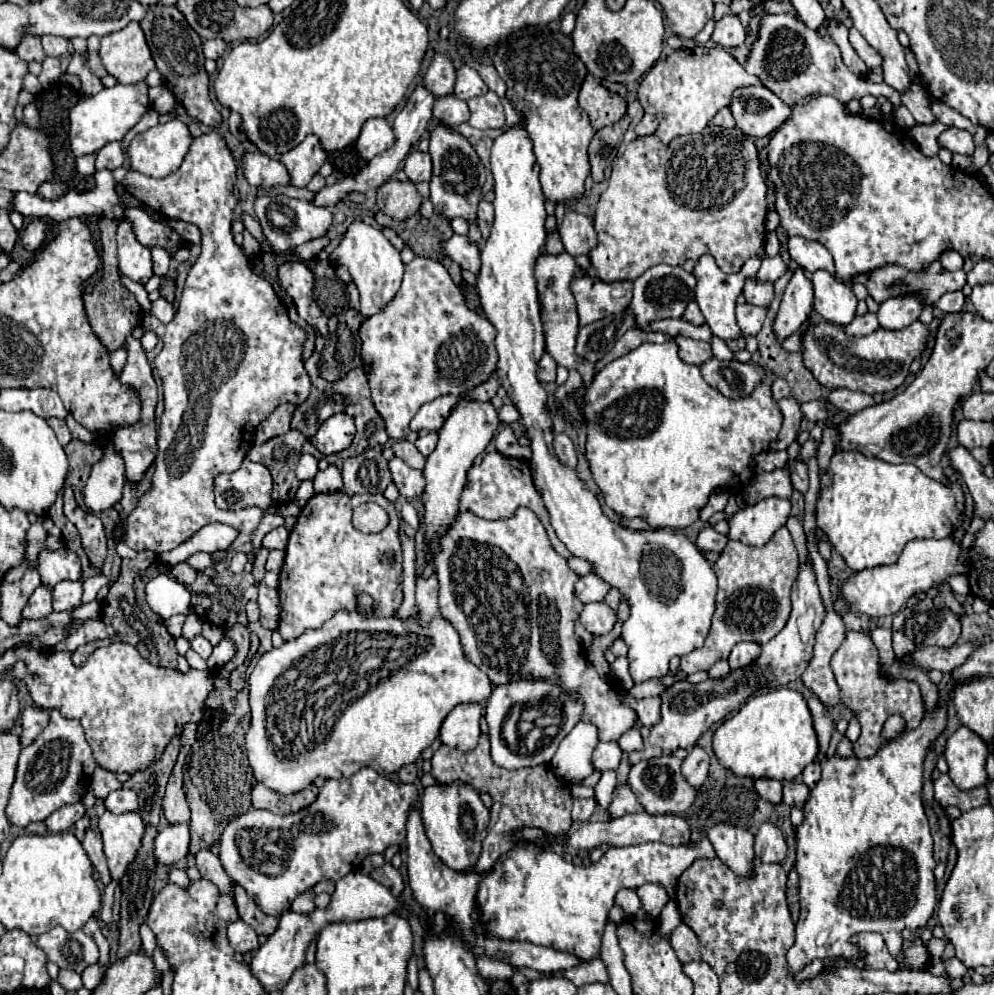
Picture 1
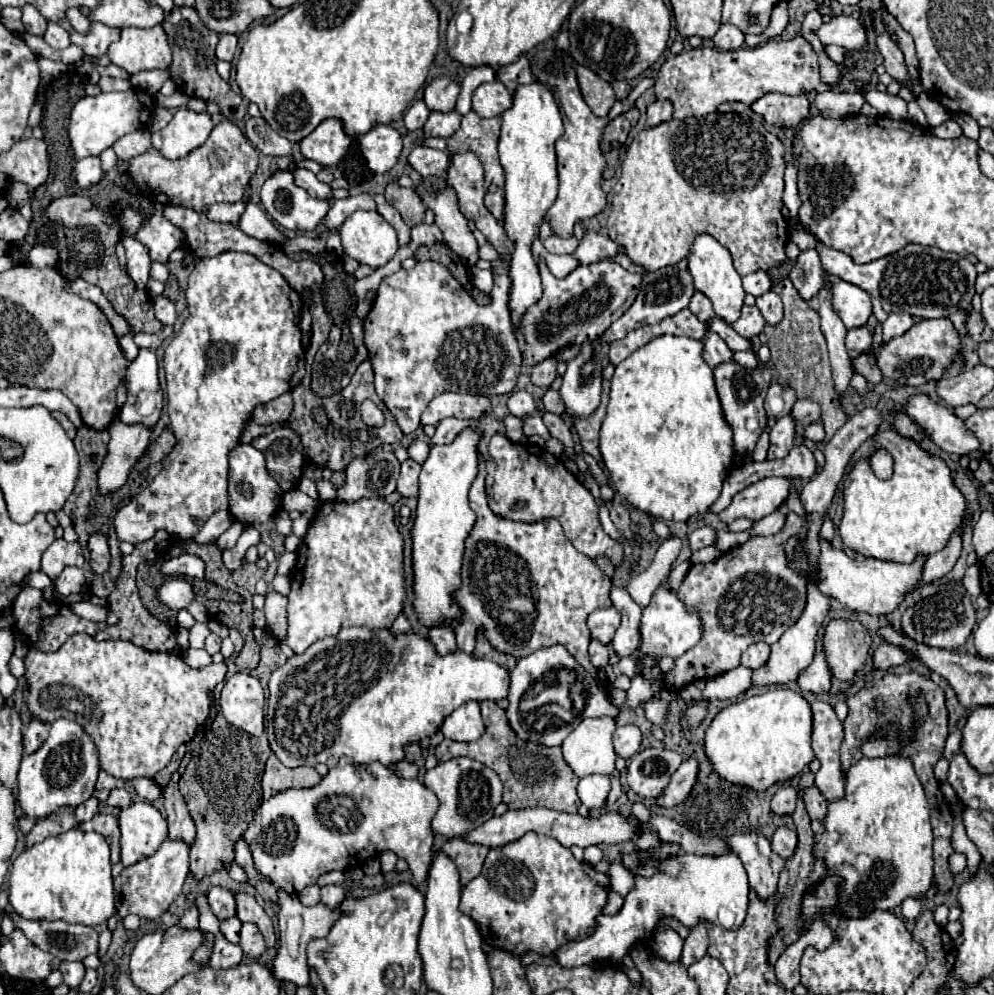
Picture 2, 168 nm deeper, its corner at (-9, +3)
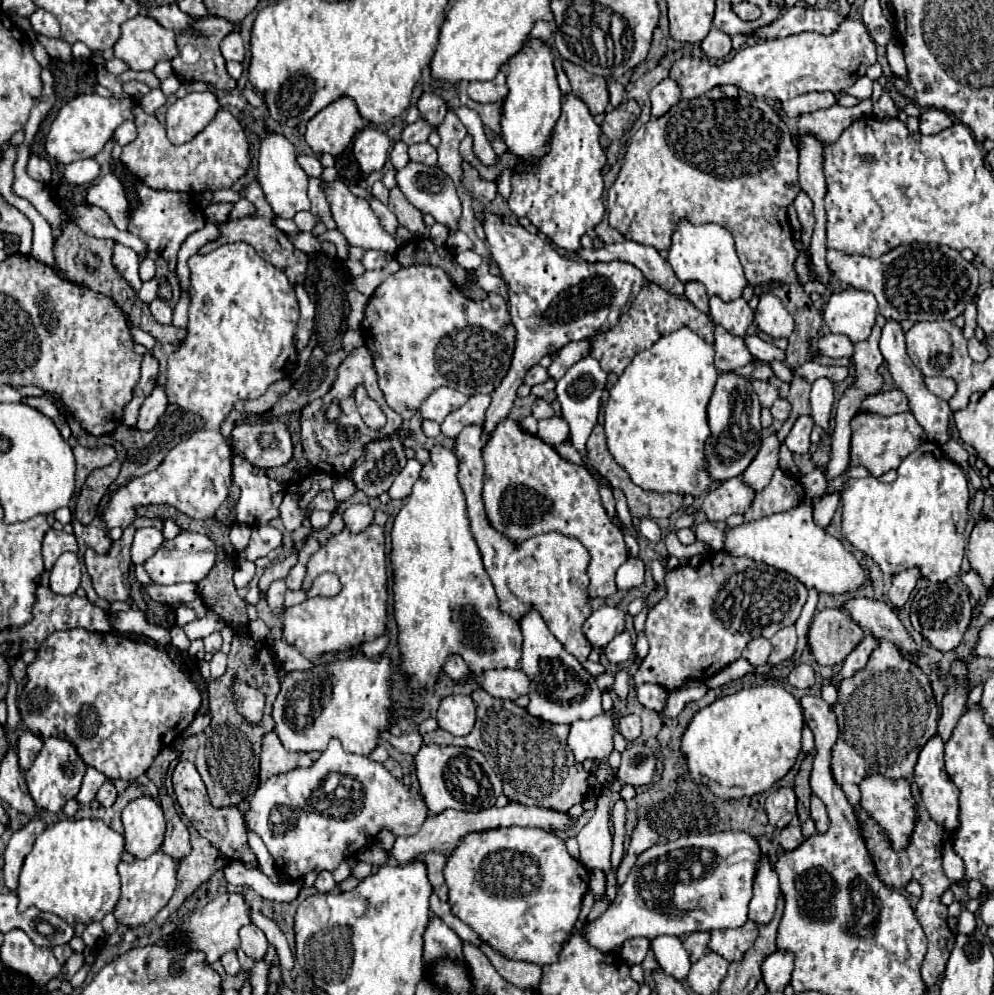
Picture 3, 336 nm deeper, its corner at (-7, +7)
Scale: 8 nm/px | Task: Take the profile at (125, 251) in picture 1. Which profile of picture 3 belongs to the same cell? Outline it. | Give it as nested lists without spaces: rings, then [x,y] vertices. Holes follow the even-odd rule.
[[[115,244],[113,266],[129,282],[129,286],[133,290],[141,288],[141,280],[139,280],[139,256],[137,256],[135,250],[131,250],[131,248],[123,246],[123,244]]]

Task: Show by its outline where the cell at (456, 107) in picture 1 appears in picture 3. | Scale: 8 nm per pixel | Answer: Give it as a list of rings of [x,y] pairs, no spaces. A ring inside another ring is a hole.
[[[417,120],[417,122],[413,122],[413,124],[407,124],[405,126],[405,130],[401,132],[401,140],[405,142],[405,144],[417,144],[417,142],[427,142],[427,138],[429,138],[429,134],[431,134],[431,126],[429,124],[425,124],[425,120]]]

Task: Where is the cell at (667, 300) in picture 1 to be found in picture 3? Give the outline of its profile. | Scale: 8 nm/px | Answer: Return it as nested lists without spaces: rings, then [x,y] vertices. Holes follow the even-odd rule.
[[[581,340],[581,342],[571,342],[571,344],[563,346],[563,348],[559,350],[559,356],[557,356],[557,358],[551,362],[551,366],[547,368],[549,378],[553,378],[553,380],[563,378],[565,372],[567,372],[575,362],[579,362],[581,358],[585,358],[585,340]]]

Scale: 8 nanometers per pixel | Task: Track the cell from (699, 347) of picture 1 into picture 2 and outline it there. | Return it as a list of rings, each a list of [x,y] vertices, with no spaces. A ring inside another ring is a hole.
[[[709,332],[705,334],[703,338],[703,358],[705,362],[715,368],[717,364],[721,364],[723,360],[731,360],[733,358],[733,352],[727,348],[727,344],[719,338],[719,334],[715,332]]]

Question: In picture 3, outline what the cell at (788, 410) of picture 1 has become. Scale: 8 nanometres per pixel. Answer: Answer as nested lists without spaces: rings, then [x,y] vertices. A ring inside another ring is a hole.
[[[775,434],[767,436],[767,438],[763,440],[761,450],[757,452],[755,460],[753,460],[753,462],[747,466],[747,470],[743,472],[745,484],[747,484],[749,488],[753,488],[755,492],[761,492],[761,490],[769,484],[769,480],[771,480],[775,468],[777,468],[779,446],[781,446],[781,442],[777,440]]]

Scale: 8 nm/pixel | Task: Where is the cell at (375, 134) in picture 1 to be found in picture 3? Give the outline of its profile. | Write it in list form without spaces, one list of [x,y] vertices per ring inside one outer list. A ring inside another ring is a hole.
[[[375,128],[361,130],[353,140],[353,156],[363,172],[375,172],[385,166],[391,142],[385,132]]]

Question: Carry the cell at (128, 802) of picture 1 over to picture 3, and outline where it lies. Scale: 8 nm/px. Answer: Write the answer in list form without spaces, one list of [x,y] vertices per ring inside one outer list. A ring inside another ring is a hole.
[[[105,782],[99,790],[97,790],[97,802],[101,804],[101,806],[105,806],[105,808],[109,808],[113,802],[115,802],[115,798],[117,798],[117,790],[115,790],[115,786],[113,786],[113,782]]]

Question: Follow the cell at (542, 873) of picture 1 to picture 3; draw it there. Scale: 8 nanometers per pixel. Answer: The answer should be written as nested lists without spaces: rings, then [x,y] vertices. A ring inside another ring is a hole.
[[[521,826],[465,834],[451,856],[447,856],[443,870],[445,884],[449,888],[451,912],[459,916],[483,944],[497,950],[501,956],[539,966],[559,960],[559,952],[579,918],[589,874],[591,872],[579,860],[571,858],[563,838],[559,838],[555,832]]]

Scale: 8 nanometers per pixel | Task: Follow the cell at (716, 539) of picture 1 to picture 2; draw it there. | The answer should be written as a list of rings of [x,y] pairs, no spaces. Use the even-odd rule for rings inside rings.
[[[703,526],[703,528],[697,528],[695,532],[689,534],[689,544],[693,550],[711,546],[715,542],[717,542],[717,530],[713,526]]]

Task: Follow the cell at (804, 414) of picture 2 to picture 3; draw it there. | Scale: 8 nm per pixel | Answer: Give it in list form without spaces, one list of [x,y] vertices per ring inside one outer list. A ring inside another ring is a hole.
[[[779,398],[779,400],[775,400],[775,404],[771,406],[771,416],[773,416],[773,420],[787,420],[787,416],[789,416],[789,402],[787,400],[783,400],[783,398]]]

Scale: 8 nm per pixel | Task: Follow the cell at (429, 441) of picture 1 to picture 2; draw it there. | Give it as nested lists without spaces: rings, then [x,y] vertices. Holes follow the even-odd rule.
[[[447,418],[447,420],[443,420],[443,422],[437,426],[435,436],[431,438],[431,444],[451,444],[451,442],[455,440],[455,436],[457,436],[463,428],[467,428],[467,426],[471,426],[471,424],[473,424],[471,420]]]

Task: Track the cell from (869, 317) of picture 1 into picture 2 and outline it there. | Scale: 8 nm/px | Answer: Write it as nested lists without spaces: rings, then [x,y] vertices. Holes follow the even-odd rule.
[[[867,326],[851,328],[851,330],[847,332],[845,344],[847,344],[847,348],[849,348],[849,350],[855,350],[855,352],[867,350],[867,348],[873,344],[873,336],[871,336],[871,330],[869,330]]]

